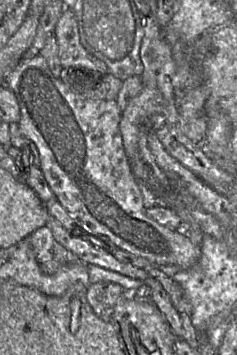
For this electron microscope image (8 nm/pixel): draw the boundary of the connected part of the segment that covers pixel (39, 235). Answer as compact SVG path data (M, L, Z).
M47 225L38 228L28 237L39 267L45 274L54 274L68 263L81 260L55 240Z

